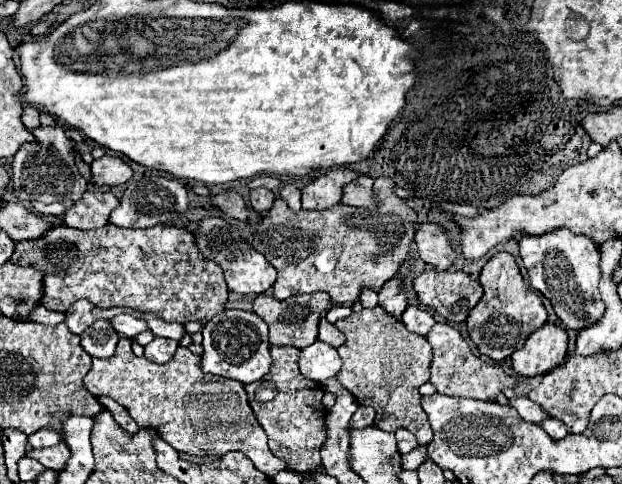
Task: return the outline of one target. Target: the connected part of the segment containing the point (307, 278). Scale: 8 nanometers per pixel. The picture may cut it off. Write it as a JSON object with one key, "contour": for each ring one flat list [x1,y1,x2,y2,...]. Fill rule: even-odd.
{"contour":[[379,176,373,188,379,200,375,212,337,204,321,212,301,210,293,214,285,200,275,200,273,208,261,220,251,244,255,250,263,252,279,272,277,284,271,288,277,300,295,294,329,292,335,304,353,304,363,286,379,290,397,274,415,238,417,210,395,194,395,182,389,176]]}

